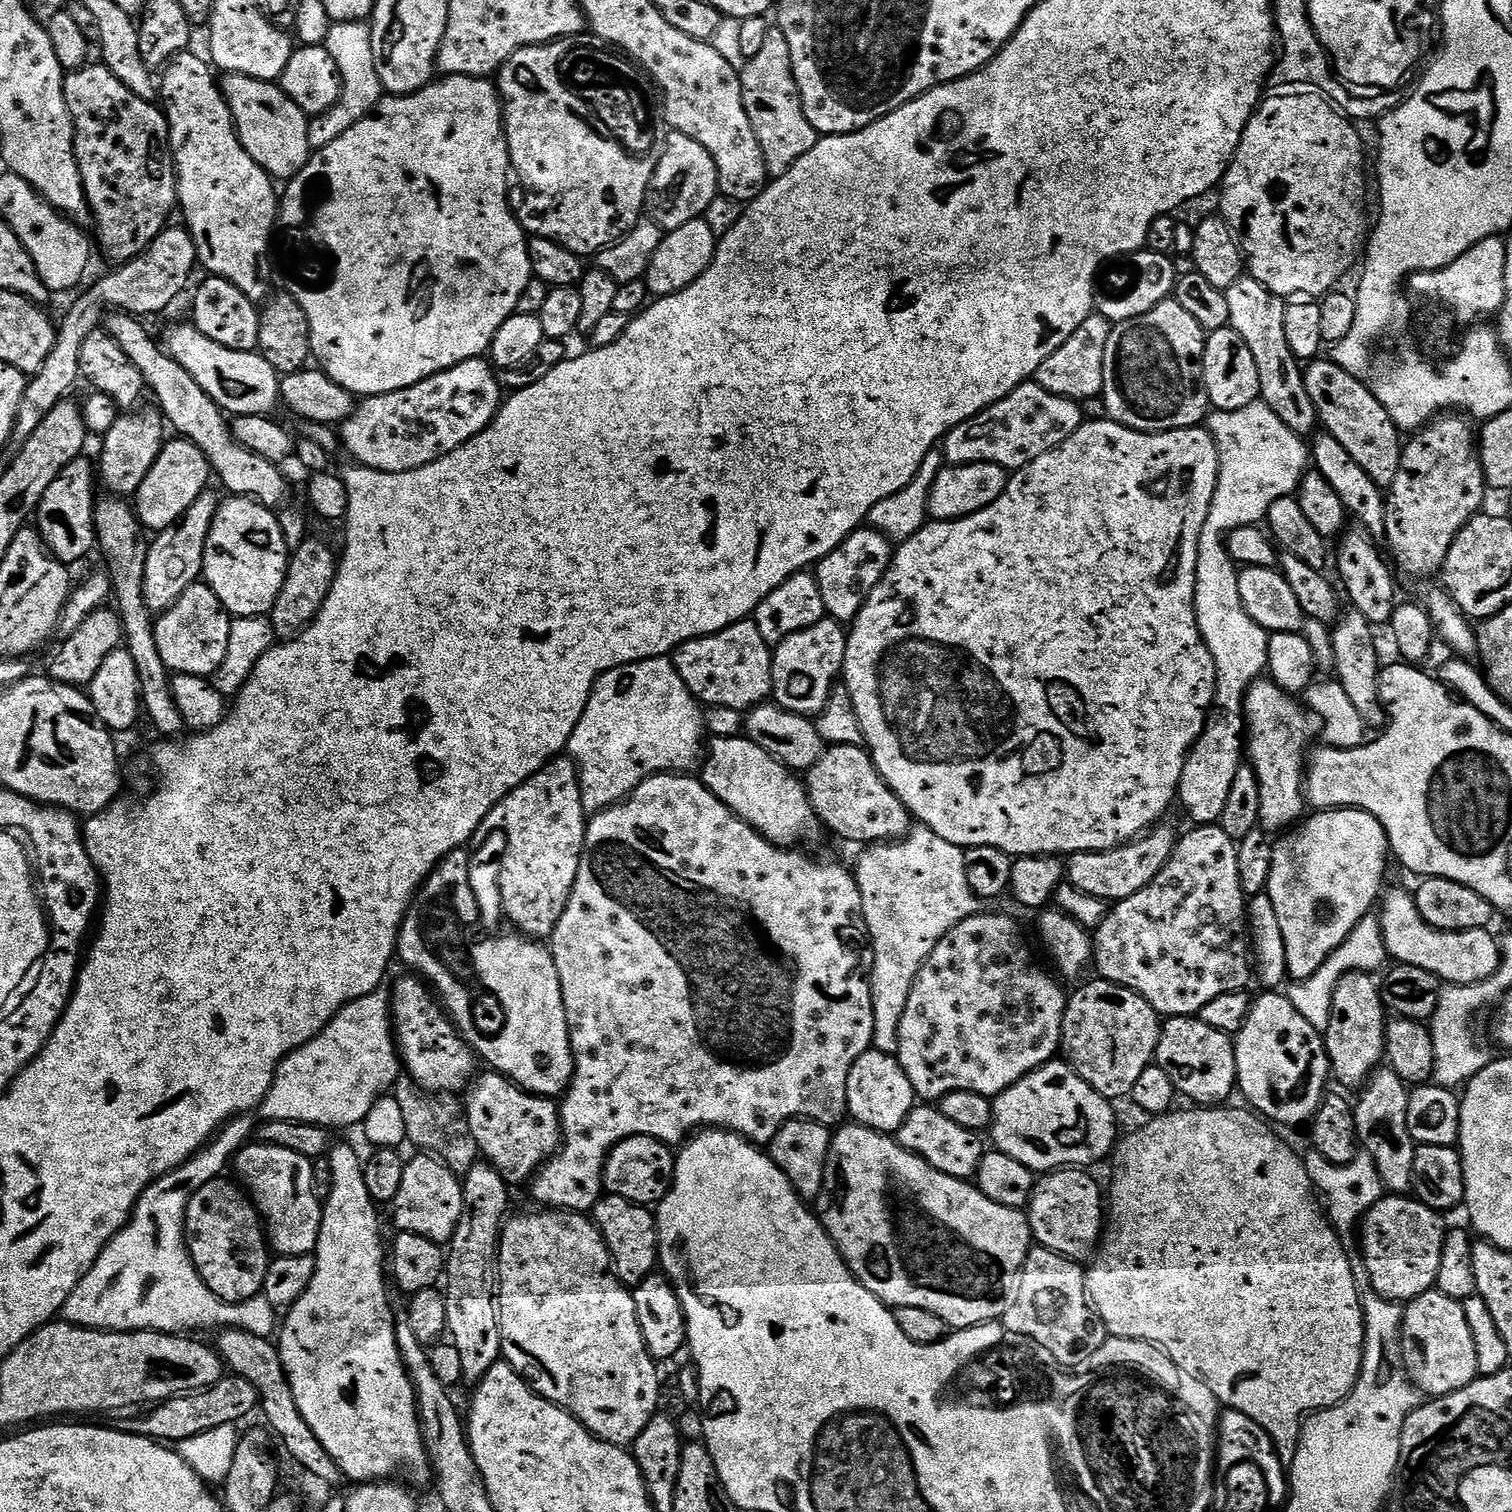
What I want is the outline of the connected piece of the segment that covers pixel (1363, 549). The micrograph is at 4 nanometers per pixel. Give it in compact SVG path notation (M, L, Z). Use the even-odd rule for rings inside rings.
M1353 523L1351 526L1345 527L1338 543L1340 545L1337 548L1335 545L1334 548L1334 568L1336 564L1336 572L1340 575L1339 583L1342 585L1343 595L1347 599L1349 596L1352 599L1351 607L1354 611L1362 614L1362 618L1366 618L1374 626L1391 625L1392 615L1398 603L1398 597L1396 597L1397 577L1382 548L1382 553L1380 553L1380 548L1376 545L1379 544L1377 537L1371 536L1360 524ZM1383 555L1386 561L1384 561ZM1387 563L1390 569L1388 569ZM1391 571L1394 577L1392 577Z

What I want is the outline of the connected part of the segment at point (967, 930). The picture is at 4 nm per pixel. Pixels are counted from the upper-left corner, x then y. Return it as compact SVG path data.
M986 912L966 918L961 924L954 926L954 930L950 930L946 934L946 938L942 938L942 942L938 942L938 946L934 946L930 958L926 958L926 962L918 970L912 983L910 998L906 1002L906 1010L902 1014L902 1026L898 1026L898 1050L895 1057L899 1060L906 1078L910 1078L910 1086L914 1086L917 1097L921 1101L938 1102L943 1096L954 1090L970 1090L974 1094L982 1094L989 1098L998 1097L1007 1088L1018 1083L1026 1074L1049 1063L1055 1057L1052 1056L1055 1052L1061 1051L1060 1035L1062 1034L1066 1003L1066 992L1060 989L1061 981L1051 971L1048 973L1036 961L1036 956L1032 953L1032 948L1028 945L1028 940L1024 937L1024 932L1020 929L1018 921L1011 920L1008 916L995 916L992 912Z

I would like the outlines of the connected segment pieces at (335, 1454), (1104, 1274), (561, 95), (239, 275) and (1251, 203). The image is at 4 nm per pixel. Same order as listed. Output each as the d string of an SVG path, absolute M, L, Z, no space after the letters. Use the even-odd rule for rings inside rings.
M340 1144L327 1153L327 1160L330 1162L332 1171L332 1189L328 1199L323 1201L320 1214L320 1233L316 1243L316 1269L314 1278L310 1278L310 1286L306 1286L306 1294L294 1302L294 1306L289 1308L282 1320L282 1327L279 1329L278 1347L282 1366L288 1375L290 1390L294 1390L294 1402L298 1402L298 1410L302 1410L302 1418L306 1418L306 1426L314 1430L314 1435L318 1437L318 1442L326 1446L326 1454L334 1458L334 1462L340 1467L341 1473L348 1476L352 1482L384 1482L395 1472L401 1472L405 1476L403 1479L409 1485L424 1484L433 1479L434 1473L430 1467L428 1458L428 1448L424 1444L424 1432L420 1429L420 1414L416 1411L416 1391L412 1385L412 1380L408 1376L408 1371L398 1350L396 1341L396 1317L392 1310L392 1300L388 1296L388 1288L384 1285L386 1280L386 1240L380 1237L380 1216L378 1205L370 1198L370 1190L366 1190L366 1178L364 1177L364 1160L348 1144Z
M1228 1106L1188 1107L1192 1108L1184 1108L1181 1112L1179 1112L1179 1110L1173 1110L1165 1112L1162 1116L1151 1117L1151 1119L1147 1121L1149 1124L1142 1125L1137 1132L1130 1133L1125 1140L1123 1137L1123 1139L1115 1145L1114 1155L1111 1157L1111 1160L1113 1159L1112 1168L1116 1173L1112 1176L1112 1189L1110 1189L1109 1192L1107 1189L1106 1192L1106 1216L1108 1219L1106 1231L1103 1233L1094 1259L1086 1268L1086 1275L1088 1277L1088 1297L1092 1300L1092 1304L1096 1308L1096 1313L1100 1315L1102 1322L1108 1328L1109 1337L1118 1340L1145 1340L1148 1344L1154 1344L1156 1347L1164 1349L1173 1362L1182 1369L1184 1374L1193 1375L1200 1384L1209 1387L1225 1409L1232 1409L1236 1412L1240 1412L1263 1428L1266 1434L1273 1440L1277 1456L1283 1463L1285 1469L1287 1469L1289 1493L1291 1494L1296 1490L1296 1470L1302 1470L1302 1468L1304 1468L1304 1462L1302 1462L1302 1460L1304 1460L1305 1430L1309 1429L1310 1426L1314 1426L1314 1422L1324 1412L1344 1412L1345 1405L1351 1402L1352 1396L1358 1395L1360 1382L1366 1378L1366 1368L1362 1365L1364 1361L1364 1311L1360 1305L1360 1293L1362 1288L1361 1285L1356 1285L1356 1276L1352 1273L1352 1264L1348 1261L1348 1252L1344 1249L1343 1242L1340 1241L1343 1239L1338 1235L1336 1229L1332 1227L1327 1215L1322 1211L1321 1205L1320 1208L1316 1205L1317 1193L1314 1191L1314 1181L1310 1178L1308 1167L1304 1165L1304 1156L1301 1155L1301 1153L1296 1153L1295 1150L1276 1133L1279 1131L1277 1131L1267 1119L1261 1118L1255 1111L1249 1110L1247 1107L1244 1107L1245 1109L1224 1108Z
M581 34L575 39L565 38L520 48L510 61L512 72L505 71L498 80L501 105L512 107L512 112L503 113L510 168L515 179L517 176L528 191L524 196L524 205L518 208L520 225L525 233L550 238L566 246L566 250L578 253L581 258L591 257L609 244L615 244L642 219L646 190L654 167L651 159L644 160L648 158L629 152L599 131L596 133L576 113L576 107L581 107L582 101L560 77L560 64L576 47L585 48L587 44L599 48L602 41L594 35Z
M192 50L179 52L164 65L164 77L158 80L158 100L168 127L168 147L172 149L172 161L176 164L178 208L184 211L183 223L194 238L199 267L205 268L203 271L207 275L226 278L226 282L238 286L242 294L259 301L265 292L256 275L260 272L260 259L269 255L278 223L278 188L276 192L273 177L262 170L250 154L246 154L236 133L232 111L218 83L217 73L213 65L201 56L195 56Z
M1296 90L1293 96L1272 96L1269 98L1261 99L1260 103L1256 105L1255 112L1252 113L1248 124L1244 128L1244 133L1240 139L1240 145L1238 150L1232 155L1232 163L1228 165L1228 170L1224 174L1222 181L1222 187L1219 189L1220 192L1220 208L1219 211L1222 213L1222 219L1227 222L1228 227L1232 229L1233 233L1238 234L1238 243L1246 257L1246 268L1247 271L1258 281L1262 282L1262 286L1266 286L1269 290L1275 294L1275 296L1283 296L1285 298L1320 298L1325 294L1333 291L1337 287L1336 284L1344 275L1348 272L1348 267L1356 260L1356 251L1361 251L1362 241L1366 236L1366 228L1364 232L1364 144L1360 141L1360 136L1356 133L1357 125L1353 123L1349 117L1345 116L1343 112L1337 110L1332 101L1325 98L1319 91L1316 90Z

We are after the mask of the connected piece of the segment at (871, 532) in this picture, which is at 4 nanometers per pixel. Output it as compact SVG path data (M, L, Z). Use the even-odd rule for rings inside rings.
M861 526L815 565L814 575L822 590L825 613L839 624L851 625L858 618L868 596L888 572L894 555L893 541L871 526Z

